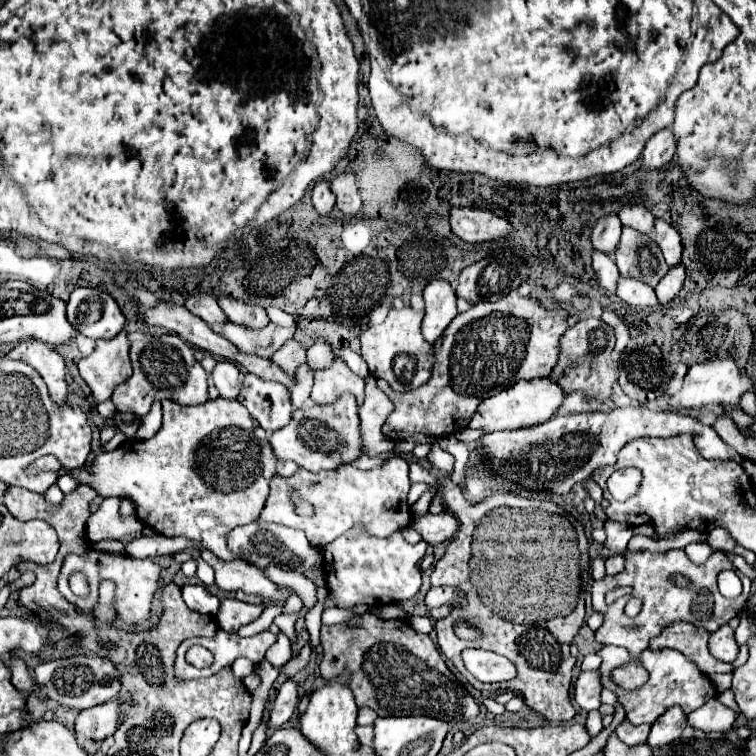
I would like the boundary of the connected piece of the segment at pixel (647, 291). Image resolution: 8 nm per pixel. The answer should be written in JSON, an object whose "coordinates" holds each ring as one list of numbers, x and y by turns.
{"coordinates":[[620,277,616,295,634,309,650,309,650,307,660,305,654,289,650,289,648,285,642,285,642,281,634,281,634,279]]}

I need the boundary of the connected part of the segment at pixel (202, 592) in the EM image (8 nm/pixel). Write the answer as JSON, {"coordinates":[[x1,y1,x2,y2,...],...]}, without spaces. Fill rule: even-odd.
{"coordinates":[[184,585,182,587,182,595,184,601,190,609,198,611,198,613,206,613,206,615,216,615,220,601,218,597,214,597,212,593,208,593,206,587,202,585]]}

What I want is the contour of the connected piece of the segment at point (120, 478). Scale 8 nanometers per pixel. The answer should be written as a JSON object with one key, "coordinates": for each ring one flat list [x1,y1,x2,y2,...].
{"coordinates":[[222,397,194,407,182,407,174,401,162,401,162,411,164,423,152,439,130,439,126,441,126,445,98,455,92,463,92,473,90,469,78,469,72,475,80,479,80,483,94,485,94,489,102,497,130,497,136,505,138,519,146,527,166,537,184,537,190,541,198,541,218,557,224,557,224,561,230,561,234,559,234,555,226,549,226,533,230,533,238,525,246,525,258,519,258,513,262,511,262,505,270,491,270,479,278,469,278,457,268,443,268,433,238,401,226,401]]}

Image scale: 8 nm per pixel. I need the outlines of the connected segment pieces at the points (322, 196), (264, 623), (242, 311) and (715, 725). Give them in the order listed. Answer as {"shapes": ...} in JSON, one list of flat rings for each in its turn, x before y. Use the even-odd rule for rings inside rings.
{"shapes":[[[318,181,312,189,312,205,318,215,330,215,334,209,334,193,330,193,328,181]],[[283,605,267,606,258,619,244,625,244,637,249,637,258,634,262,631,268,630,274,619,283,612]],[[220,297,218,299,222,311,226,313,228,321,248,327,248,329,262,329,270,323,268,315,264,309,258,309,256,305,242,305,242,301,234,301,230,297]],[[710,699,700,709,686,715,688,725,700,731,720,731,726,733,732,729,732,723,736,719,736,713,722,705,718,699]]]}

